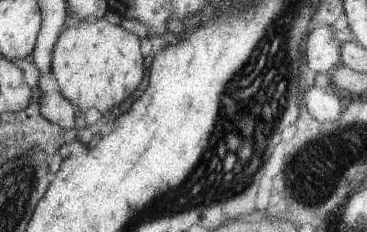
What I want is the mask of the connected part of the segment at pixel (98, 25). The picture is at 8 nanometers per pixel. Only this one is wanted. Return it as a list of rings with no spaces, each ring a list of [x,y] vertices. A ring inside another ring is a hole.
[[[104,18],[67,23],[52,52],[51,73],[59,84],[59,93],[77,110],[96,108],[108,115],[110,108],[128,98],[142,80],[139,41],[136,35]]]

